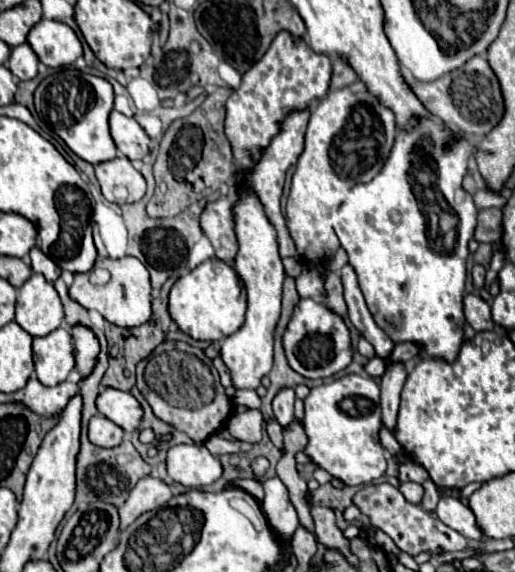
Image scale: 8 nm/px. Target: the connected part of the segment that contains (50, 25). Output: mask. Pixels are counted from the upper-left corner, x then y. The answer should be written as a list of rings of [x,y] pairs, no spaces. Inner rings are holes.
[[[42,18],[28,34],[28,44],[46,66],[60,68],[82,56],[82,44],[74,30],[62,22]]]

